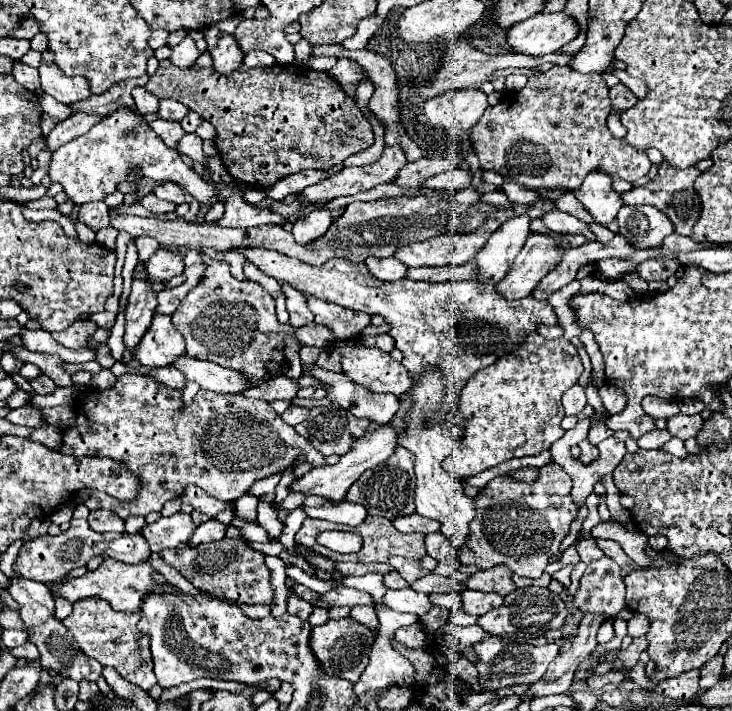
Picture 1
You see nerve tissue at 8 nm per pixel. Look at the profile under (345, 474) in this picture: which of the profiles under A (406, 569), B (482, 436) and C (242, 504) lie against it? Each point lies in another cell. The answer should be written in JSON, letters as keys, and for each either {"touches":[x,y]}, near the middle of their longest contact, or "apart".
{"A":"apart","B":"apart","C":"apart"}

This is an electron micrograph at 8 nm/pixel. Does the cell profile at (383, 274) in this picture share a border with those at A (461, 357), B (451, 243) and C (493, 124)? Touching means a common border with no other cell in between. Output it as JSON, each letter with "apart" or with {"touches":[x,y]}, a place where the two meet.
{"A":{"touches":[379,278]},"B":{"touches":[401,261]},"C":"apart"}

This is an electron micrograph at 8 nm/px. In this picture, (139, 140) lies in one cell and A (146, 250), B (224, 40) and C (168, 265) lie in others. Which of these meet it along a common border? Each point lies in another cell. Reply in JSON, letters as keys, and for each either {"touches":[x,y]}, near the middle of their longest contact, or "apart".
{"A":"apart","B":"apart","C":"apart"}

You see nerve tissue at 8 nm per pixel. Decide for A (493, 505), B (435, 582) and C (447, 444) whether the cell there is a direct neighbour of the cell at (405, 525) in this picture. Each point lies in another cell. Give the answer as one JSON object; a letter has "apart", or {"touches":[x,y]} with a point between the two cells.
{"A":"apart","B":"apart","C":{"touches":[429,518]}}

